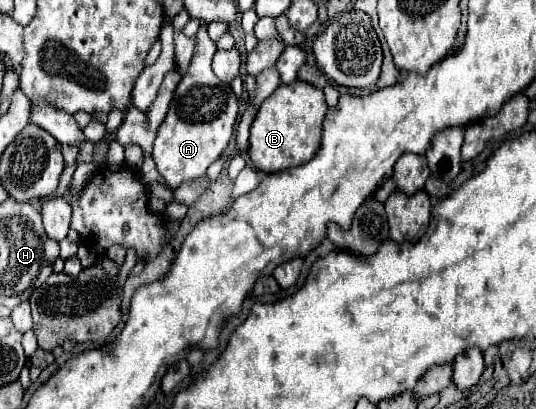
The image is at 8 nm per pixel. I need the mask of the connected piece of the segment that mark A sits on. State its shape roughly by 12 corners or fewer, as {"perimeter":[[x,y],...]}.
{"perimeter":[[207,22],[157,130],[169,188],[203,178],[235,132],[239,100],[211,70]]}

